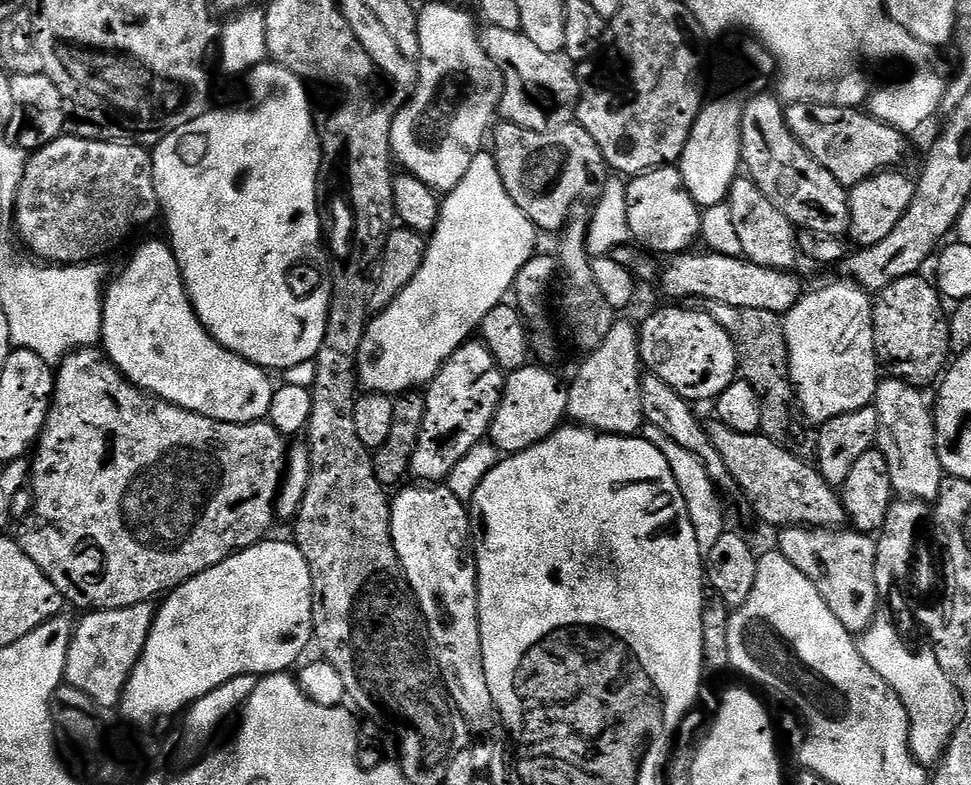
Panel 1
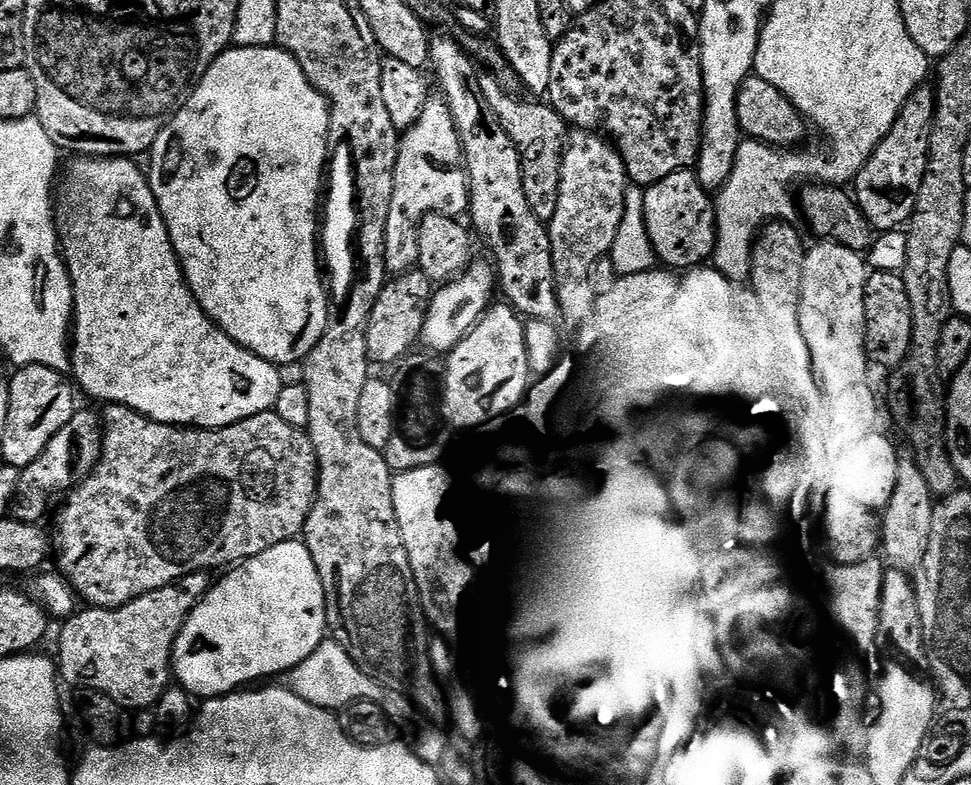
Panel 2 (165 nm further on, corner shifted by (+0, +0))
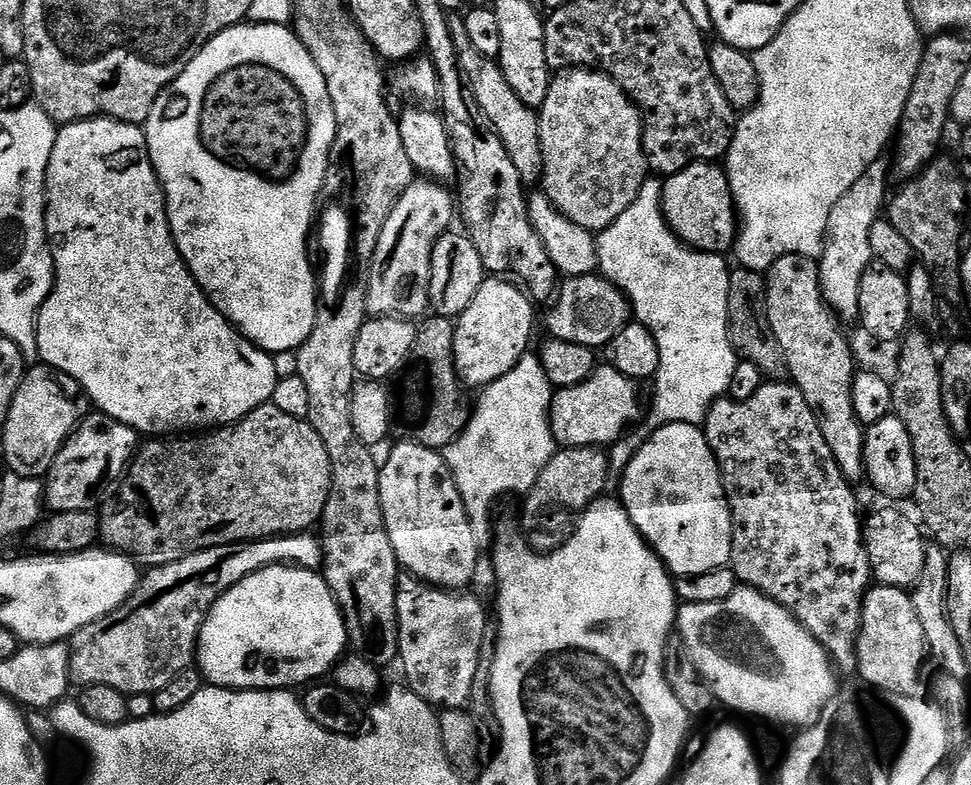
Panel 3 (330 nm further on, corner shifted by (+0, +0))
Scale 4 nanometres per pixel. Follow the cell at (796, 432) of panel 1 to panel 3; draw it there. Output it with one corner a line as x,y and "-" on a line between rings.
739,266
731,269
732,277
730,278
730,298
728,299
728,333
732,339
732,347
735,348
737,357
740,360
749,360
762,370
765,378
772,382
784,382
789,379
788,363
786,354
782,346
778,346
778,338
774,338
774,330
768,321
768,282
761,273
742,268

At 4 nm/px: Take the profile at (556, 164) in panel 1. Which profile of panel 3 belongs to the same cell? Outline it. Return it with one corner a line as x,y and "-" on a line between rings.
449,15
450,34
454,38
454,46
458,50
460,59
460,71
467,83
468,91
472,99
478,102
478,106
486,114
488,121
494,126
498,138
506,146
506,152
510,154
510,160
518,169
520,179
525,185
532,186
532,183
539,181
544,174
544,154
542,142
540,141
540,118
537,109
526,106
518,94
514,94
510,82
506,82
506,74
501,70
499,63
474,50
470,38
466,34
463,15

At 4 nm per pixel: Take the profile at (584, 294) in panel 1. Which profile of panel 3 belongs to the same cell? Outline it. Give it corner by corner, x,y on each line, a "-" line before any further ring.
577,66
552,76
546,102
538,109
540,141
544,154
543,191
570,222
599,234
610,227
638,198
650,169
644,153
644,118
635,102
606,72

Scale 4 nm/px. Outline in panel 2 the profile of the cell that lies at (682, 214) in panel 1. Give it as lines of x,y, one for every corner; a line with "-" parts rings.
695,171
675,172
662,178
662,182
647,185
644,188
644,221
653,253
661,265
672,270
691,270
713,259
716,206
709,189
703,188

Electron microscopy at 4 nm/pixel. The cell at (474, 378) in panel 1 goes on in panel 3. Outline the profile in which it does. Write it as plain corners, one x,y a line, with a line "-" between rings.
485,278
482,286
478,286
478,294
474,294
474,302
466,306
466,310
455,321
454,334
454,362
456,373
469,389
483,390
488,385
498,382
529,351
528,343
532,340
532,308
533,301
528,299
526,293
510,281
503,278

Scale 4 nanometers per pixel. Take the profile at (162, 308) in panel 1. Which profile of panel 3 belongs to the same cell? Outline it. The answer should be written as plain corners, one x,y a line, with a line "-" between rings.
98,116
94,120
65,124
57,131
44,183
44,225
52,251
56,281
52,284
52,293
40,307
36,319
38,357
51,368
62,370
62,374
70,374
70,378
80,384
81,393
87,399
89,396
100,407
97,409
103,415
130,426
137,434
152,432
148,434
160,438
165,434
192,434
197,430
215,430
226,424
234,424
258,406
271,401
278,379
276,364
272,361
275,359
241,336
240,331
209,302
198,282
190,274
182,254
178,254
178,246
172,237
168,221
168,204
164,201
164,190
160,186
160,179
156,177
141,125

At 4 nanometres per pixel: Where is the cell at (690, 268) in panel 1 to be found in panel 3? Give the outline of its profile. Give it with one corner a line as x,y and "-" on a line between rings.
599,274
567,277
559,285
548,310
544,324
548,327
547,335
551,339
574,342
593,350
607,349
618,330
630,323
630,305
624,289
614,286

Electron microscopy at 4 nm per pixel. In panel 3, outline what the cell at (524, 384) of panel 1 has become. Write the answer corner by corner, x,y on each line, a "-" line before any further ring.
598,366
592,377
578,386
555,389
548,417
557,445
565,448
598,448
612,444
640,416
637,381
626,378
617,368

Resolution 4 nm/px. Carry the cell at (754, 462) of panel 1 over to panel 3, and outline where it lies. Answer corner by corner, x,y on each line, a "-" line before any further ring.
888,506
892,508
882,508
874,513
872,517
865,519
862,524
864,533
864,549
868,555
868,561
872,567
872,580
882,586
894,586
905,590
912,590
922,574
923,566
926,564
926,554
929,545
924,542
926,532
915,519
911,520
904,512
899,512
899,507

